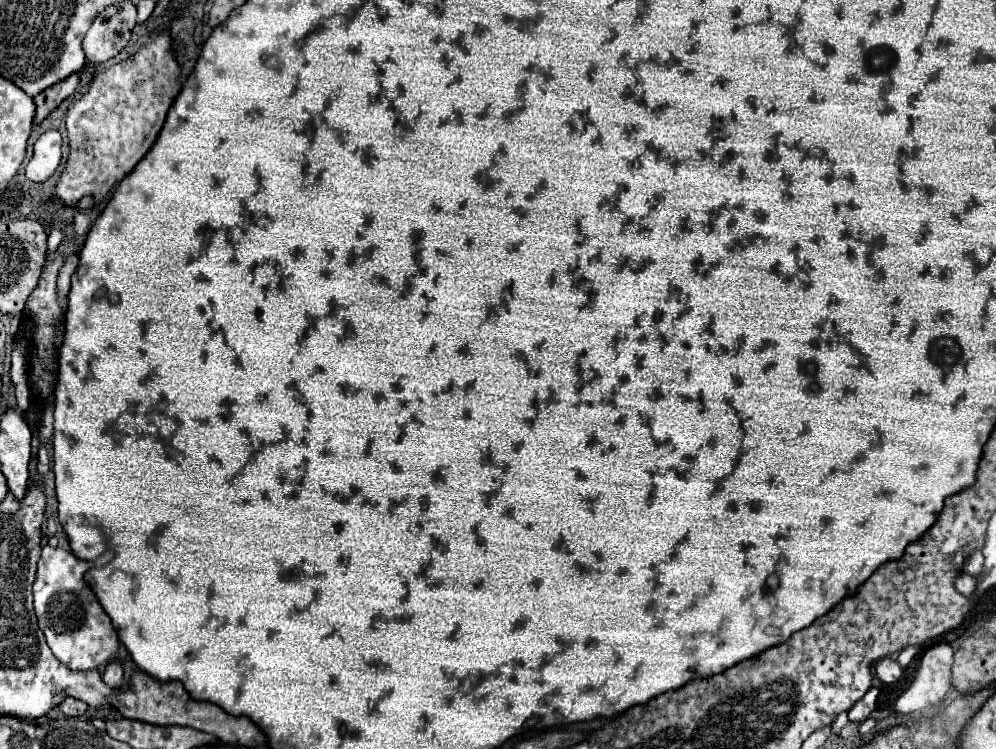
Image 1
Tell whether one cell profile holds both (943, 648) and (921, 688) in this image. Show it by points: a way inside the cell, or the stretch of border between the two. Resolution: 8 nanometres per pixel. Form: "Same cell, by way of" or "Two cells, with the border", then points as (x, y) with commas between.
Same cell, by way of (924, 667)

